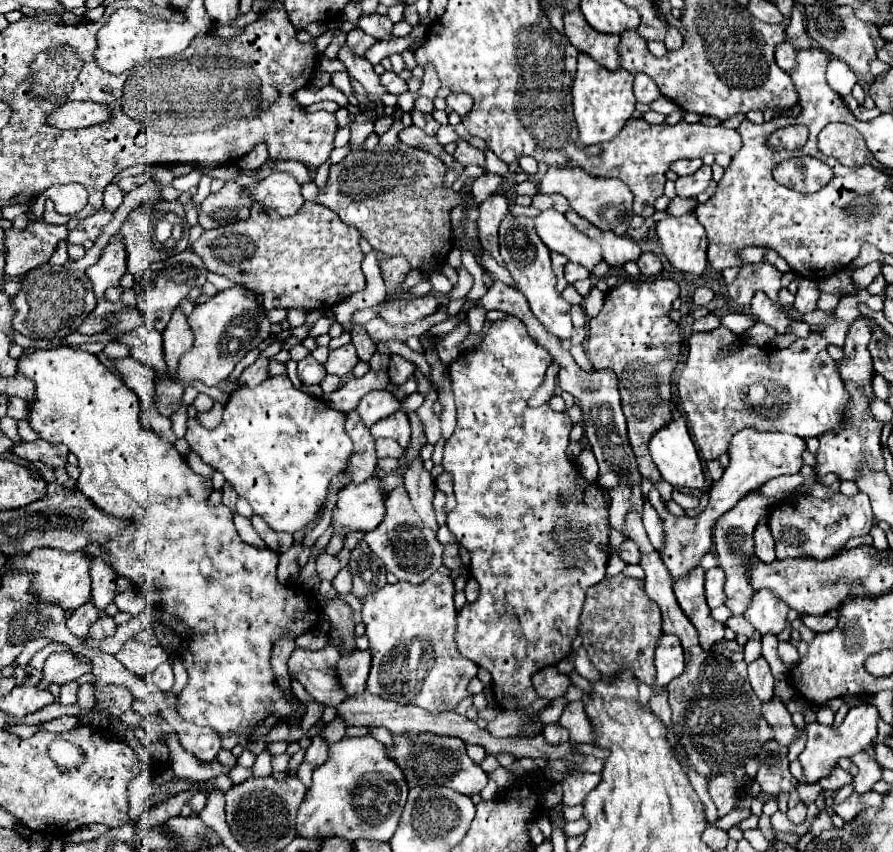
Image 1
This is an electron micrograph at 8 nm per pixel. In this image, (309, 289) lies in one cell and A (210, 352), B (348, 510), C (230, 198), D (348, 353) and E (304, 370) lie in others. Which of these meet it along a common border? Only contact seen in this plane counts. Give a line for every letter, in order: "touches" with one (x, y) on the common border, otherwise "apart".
A: touches (247, 289)
B: apart
C: touches (232, 223)
D: apart
E: apart

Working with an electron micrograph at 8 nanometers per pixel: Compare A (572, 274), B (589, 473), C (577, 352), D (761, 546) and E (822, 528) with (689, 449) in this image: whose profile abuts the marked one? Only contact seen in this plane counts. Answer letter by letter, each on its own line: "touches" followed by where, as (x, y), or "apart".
A: apart
B: apart
C: apart
D: apart
E: apart

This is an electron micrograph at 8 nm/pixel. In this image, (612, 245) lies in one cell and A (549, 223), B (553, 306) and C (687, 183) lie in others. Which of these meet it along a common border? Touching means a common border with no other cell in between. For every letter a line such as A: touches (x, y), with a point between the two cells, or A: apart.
A: touches (586, 234)
B: apart
C: apart

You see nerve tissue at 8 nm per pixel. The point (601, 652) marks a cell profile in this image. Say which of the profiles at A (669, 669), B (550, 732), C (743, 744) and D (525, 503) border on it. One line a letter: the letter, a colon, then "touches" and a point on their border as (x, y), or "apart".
A: touches (653, 658)
B: apart
C: touches (656, 604)
D: touches (584, 601)

